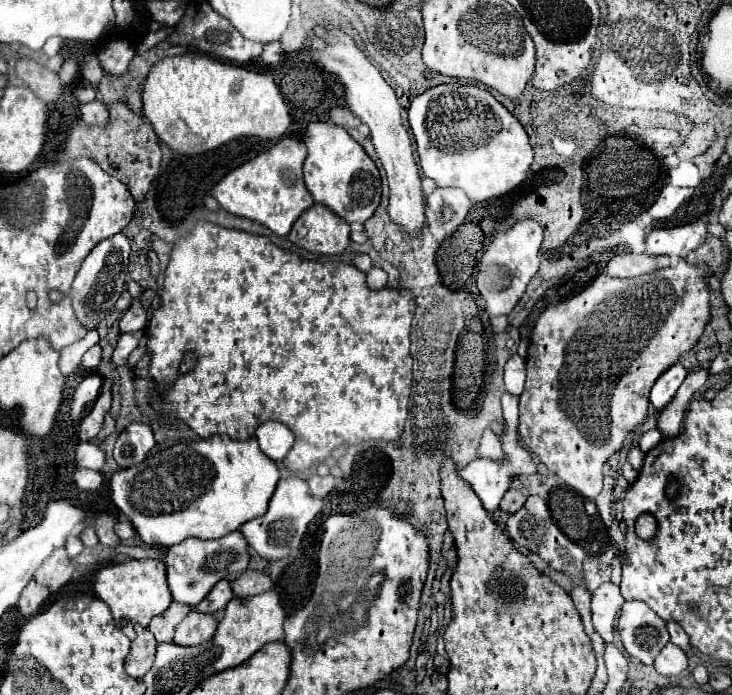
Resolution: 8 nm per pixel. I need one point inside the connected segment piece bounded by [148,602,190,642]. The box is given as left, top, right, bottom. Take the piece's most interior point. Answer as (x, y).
(163, 625)

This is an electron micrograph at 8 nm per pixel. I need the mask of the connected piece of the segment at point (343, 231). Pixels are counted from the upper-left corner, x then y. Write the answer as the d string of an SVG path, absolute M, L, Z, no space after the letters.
M322 204L310 206L294 222L288 240L316 254L342 254L350 244L350 226Z

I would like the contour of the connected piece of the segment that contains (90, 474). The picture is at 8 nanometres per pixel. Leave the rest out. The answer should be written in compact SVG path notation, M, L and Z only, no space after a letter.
M76 468L76 470L74 470L74 482L76 482L78 488L82 488L82 490L96 492L96 490L100 490L100 486L104 484L104 478L102 478L100 472Z

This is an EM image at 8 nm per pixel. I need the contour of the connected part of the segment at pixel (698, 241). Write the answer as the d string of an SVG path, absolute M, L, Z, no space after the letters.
M702 220L680 226L680 228L654 228L646 234L646 254L654 256L680 256L686 258L690 250L704 244L708 236Z

